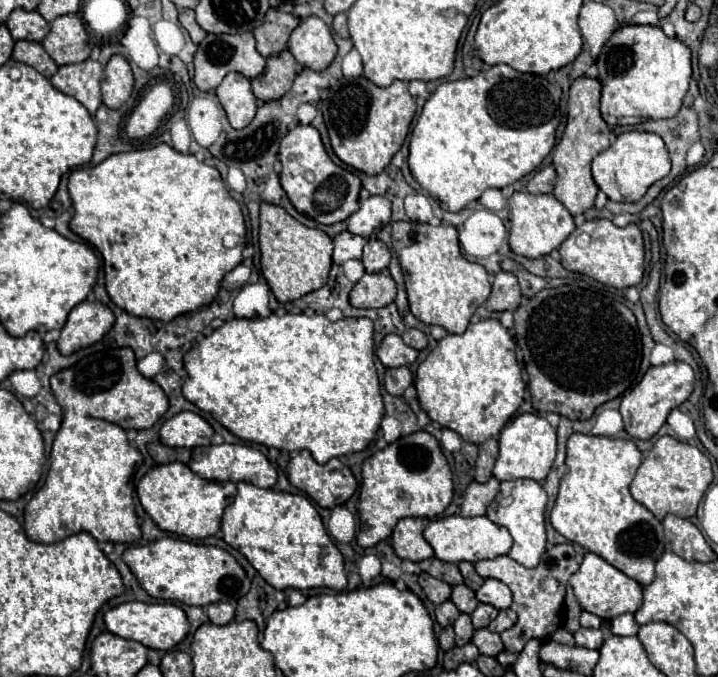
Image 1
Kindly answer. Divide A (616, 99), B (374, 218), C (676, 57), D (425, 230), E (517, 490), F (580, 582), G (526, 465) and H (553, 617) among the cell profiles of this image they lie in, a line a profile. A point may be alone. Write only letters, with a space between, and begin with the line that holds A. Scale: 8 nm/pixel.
A C
B
D
E
F
G
H

